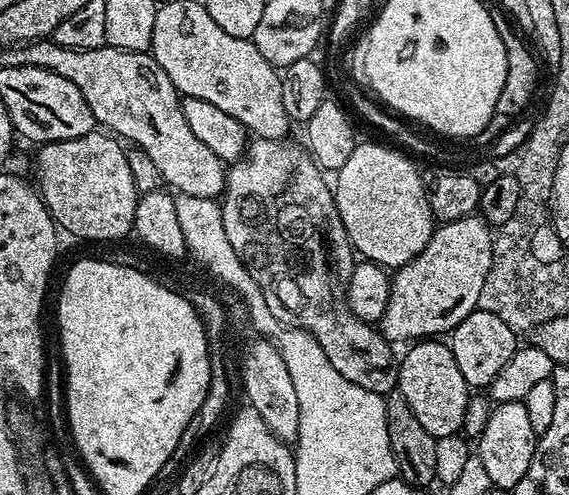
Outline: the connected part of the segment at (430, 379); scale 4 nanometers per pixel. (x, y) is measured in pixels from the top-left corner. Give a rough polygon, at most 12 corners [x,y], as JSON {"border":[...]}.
{"border":[[419,340],[398,392],[429,435],[459,434],[472,391],[450,345]]}

